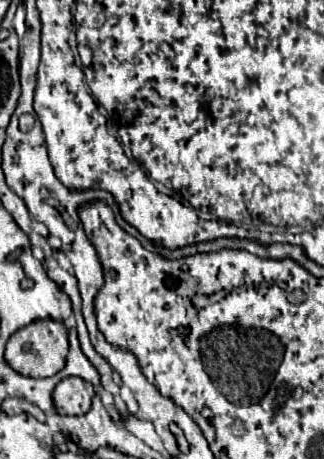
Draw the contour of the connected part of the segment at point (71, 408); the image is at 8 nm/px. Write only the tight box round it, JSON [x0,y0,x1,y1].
[53,376,95,414]

